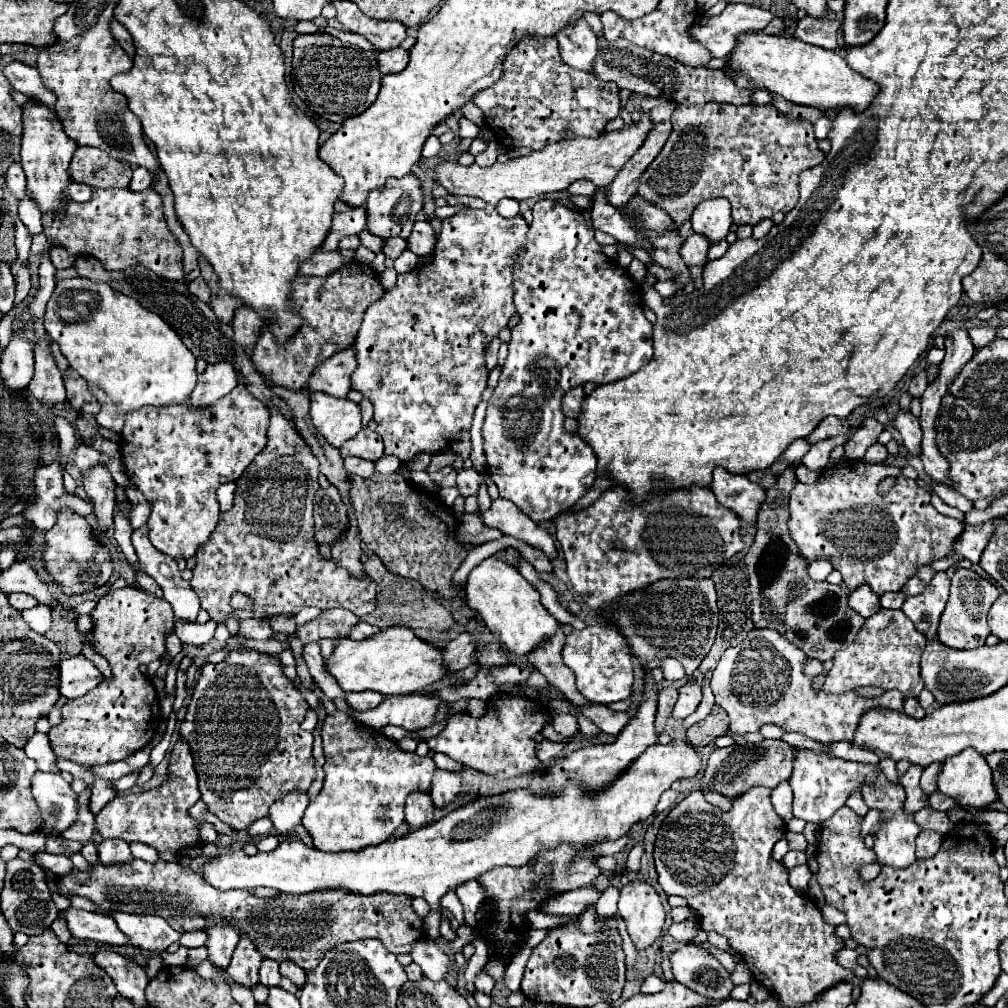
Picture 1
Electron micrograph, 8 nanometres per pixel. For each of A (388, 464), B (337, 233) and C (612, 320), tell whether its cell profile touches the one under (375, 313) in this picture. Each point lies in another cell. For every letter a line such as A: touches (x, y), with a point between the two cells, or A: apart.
A: touches (394, 456)
B: apart
C: touches (514, 268)

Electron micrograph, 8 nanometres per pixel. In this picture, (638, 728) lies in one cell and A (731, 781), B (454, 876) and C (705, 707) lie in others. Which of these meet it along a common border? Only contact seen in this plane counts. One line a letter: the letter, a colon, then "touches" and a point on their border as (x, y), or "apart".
A: apart
B: touches (585, 784)
C: apart

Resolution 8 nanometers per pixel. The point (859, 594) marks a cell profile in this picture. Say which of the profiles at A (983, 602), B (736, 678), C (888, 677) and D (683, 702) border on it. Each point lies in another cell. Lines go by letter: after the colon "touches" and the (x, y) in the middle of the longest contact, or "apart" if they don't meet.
A: apart
B: apart
C: touches (873, 613)
D: apart

